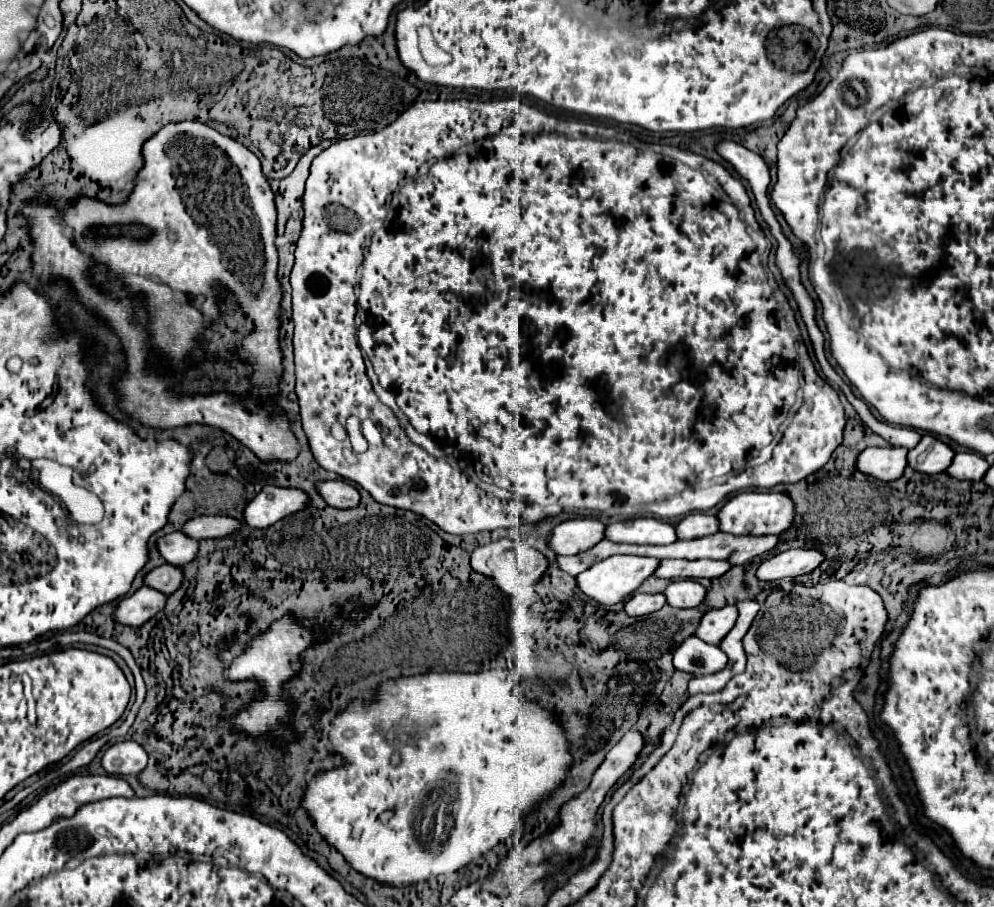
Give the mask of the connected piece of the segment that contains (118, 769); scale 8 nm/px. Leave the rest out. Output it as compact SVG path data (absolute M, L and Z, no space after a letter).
M118 741L102 755L102 767L110 775L138 775L146 763L148 755L136 741Z

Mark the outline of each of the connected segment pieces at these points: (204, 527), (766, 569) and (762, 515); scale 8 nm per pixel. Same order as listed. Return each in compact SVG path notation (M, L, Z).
M194 517L182 525L182 533L192 539L210 539L210 537L224 537L236 531L242 521L232 517Z
M790 549L762 561L762 565L756 571L756 577L762 581L798 577L814 571L822 561L824 555L818 549Z
M744 491L730 497L716 515L718 529L732 535L780 535L794 521L794 503L782 493L756 493Z

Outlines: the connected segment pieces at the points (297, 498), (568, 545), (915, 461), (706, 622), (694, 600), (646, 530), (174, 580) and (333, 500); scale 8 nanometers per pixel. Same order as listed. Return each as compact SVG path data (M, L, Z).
M264 487L242 511L244 523L256 529L266 529L276 521L284 519L306 507L306 493L300 489Z
M568 519L556 525L548 537L548 547L556 555L576 555L604 539L604 525L598 519Z
M924 435L918 441L918 445L908 451L908 465L914 471L934 475L934 473L946 471L952 457L954 457L954 451L946 443L942 443L940 439L934 439L932 435Z
M728 605L728 607L722 607L722 609L710 609L700 619L700 625L694 631L694 635L700 637L700 639L704 639L706 643L720 645L720 641L734 627L736 617L738 617L738 609L734 605Z
M690 579L672 581L664 591L668 605L672 607L698 607L706 595L706 589Z
M636 517L606 527L606 539L614 543L638 543L638 545L668 545L676 541L674 527L654 517Z
M168 563L152 569L144 577L144 585L146 587L152 587L152 589L164 593L164 595L174 593L180 587L180 583L182 583L180 567L174 567L174 565L168 565Z
M318 481L316 491L322 495L322 499L330 507L338 509L350 509L360 503L360 493L356 487L352 487L346 481Z

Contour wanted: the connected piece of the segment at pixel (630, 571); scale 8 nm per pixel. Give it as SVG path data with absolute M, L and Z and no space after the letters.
M612 555L608 559L602 559L602 563L590 567L582 575L578 575L576 583L582 589L582 593L588 595L590 599L594 599L602 605L614 605L614 603L620 603L620 601L628 599L640 587L640 583L654 573L656 567L658 567L658 559L652 559L652 557Z

